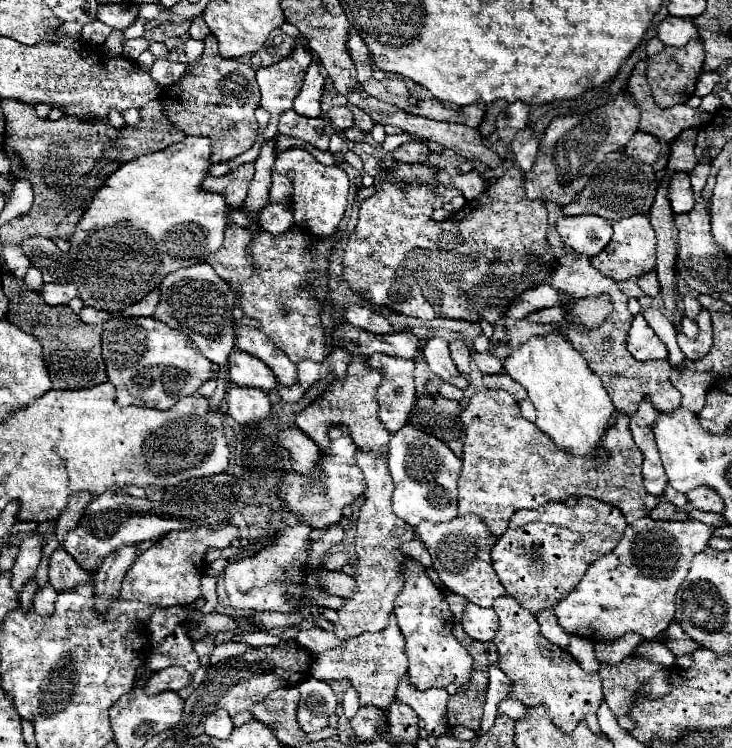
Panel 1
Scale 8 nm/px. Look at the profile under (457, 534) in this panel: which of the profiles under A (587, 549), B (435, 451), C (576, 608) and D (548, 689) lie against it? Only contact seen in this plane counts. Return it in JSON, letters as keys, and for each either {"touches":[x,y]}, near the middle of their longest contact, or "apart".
{"A":{"touches":[495,569]},"B":{"touches":[436,523]},"C":"apart","D":{"touches":[496,598]}}

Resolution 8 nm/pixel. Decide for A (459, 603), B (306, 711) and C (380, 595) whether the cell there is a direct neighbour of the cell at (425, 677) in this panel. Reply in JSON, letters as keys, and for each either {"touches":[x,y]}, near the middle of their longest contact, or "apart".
{"A":{"touches":[448,608]},"B":"apart","C":{"touches":[401,584]}}

